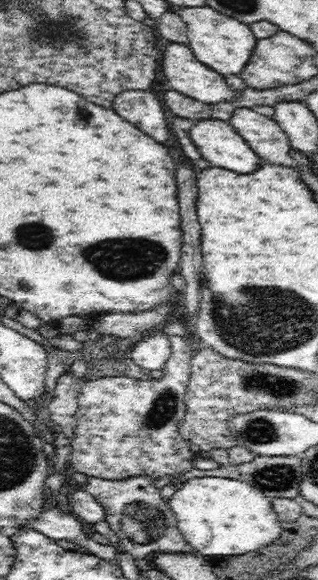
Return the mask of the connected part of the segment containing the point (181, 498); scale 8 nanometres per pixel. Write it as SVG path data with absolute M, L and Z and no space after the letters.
M195 477L185 481L168 500L177 519L177 528L190 546L204 556L244 555L276 541L282 531L282 521L274 512L271 498L239 479Z

